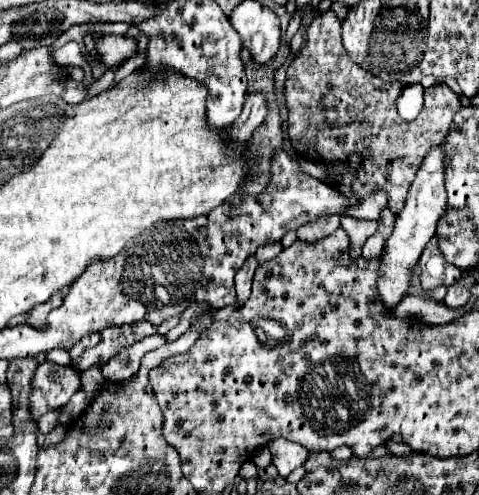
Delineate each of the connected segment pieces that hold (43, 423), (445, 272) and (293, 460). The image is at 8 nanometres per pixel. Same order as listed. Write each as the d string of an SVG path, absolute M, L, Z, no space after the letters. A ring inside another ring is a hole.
M49 411L45 417L41 417L41 419L39 419L39 423L37 423L37 425L39 425L39 429L41 429L41 433L45 433L45 435L47 435L47 433L55 427L57 417L59 417L59 413L57 413L57 411Z
M433 237L425 249L423 255L419 259L419 279L421 279L421 287L425 289L435 289L435 287L449 287L453 285L457 279L461 277L461 271L449 263L445 263L439 247L437 247L437 237Z
M275 439L273 443L269 443L269 449L273 455L273 465L281 477L287 477L307 459L307 449L299 443L289 443L287 439Z

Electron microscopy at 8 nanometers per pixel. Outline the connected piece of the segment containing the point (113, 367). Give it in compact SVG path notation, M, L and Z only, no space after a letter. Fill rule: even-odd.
M151 335L151 337L145 337L141 341L137 341L135 345L129 345L129 347L123 347L121 353L113 355L105 365L103 365L103 375L105 379L109 381L125 381L125 379L131 379L137 369L139 369L139 361L141 357L151 351L151 349L157 349L161 345L167 343L167 337L165 335Z

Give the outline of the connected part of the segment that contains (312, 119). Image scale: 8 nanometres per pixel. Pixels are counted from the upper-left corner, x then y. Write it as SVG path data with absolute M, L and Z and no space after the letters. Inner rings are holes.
M333 11L319 13L307 27L307 41L303 43L299 57L295 57L287 69L287 81L285 81L285 101L287 101L287 111L289 111L287 131L289 131L293 149L299 155L305 153L305 157L311 161L325 163L329 179L333 179L333 183L337 181L337 185L343 191L353 189L353 187L367 189L369 193L373 193L377 189L387 191L391 205L397 205L397 213L399 213L401 207L405 205L407 191L413 183L413 175L417 173L417 167L421 167L421 159L425 157L425 151L429 151L429 147L437 147L445 141L445 135L449 133L449 125L451 125L455 113L461 109L459 97L447 85L437 85L437 87L425 89L425 105L423 105L423 111L419 113L417 121L403 123L397 113L397 107L395 107L401 91L403 91L403 83L385 83L379 77L371 75L369 71L357 67L357 63L353 63L349 59L349 53L345 51L345 47L341 43L341 19L337 19L337 15ZM325 105L335 109L335 117L339 117L337 123L333 123L333 125L327 123L325 109L323 109ZM351 153L357 153L361 157L361 167L357 169L359 175L351 175L351 173L339 175L329 163L331 161L347 163L347 157Z

